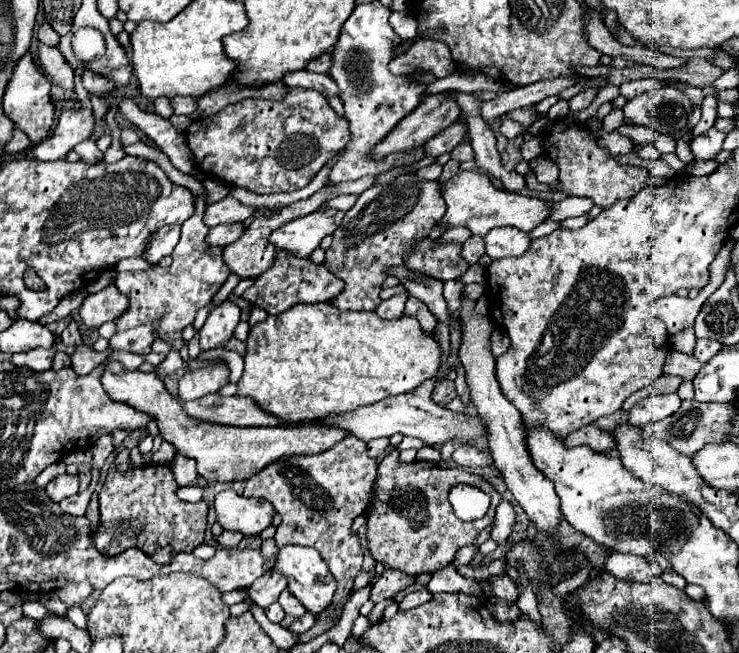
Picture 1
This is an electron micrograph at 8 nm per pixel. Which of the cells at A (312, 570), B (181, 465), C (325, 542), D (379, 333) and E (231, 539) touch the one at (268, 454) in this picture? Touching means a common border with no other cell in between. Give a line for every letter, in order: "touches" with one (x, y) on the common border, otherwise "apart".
A: apart
B: touches (190, 457)
C: touches (295, 455)
D: touches (302, 422)
E: apart

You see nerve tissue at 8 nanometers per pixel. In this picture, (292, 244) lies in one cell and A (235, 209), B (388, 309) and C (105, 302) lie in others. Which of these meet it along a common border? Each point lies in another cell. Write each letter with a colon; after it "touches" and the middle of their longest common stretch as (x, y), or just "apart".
A: apart
B: apart
C: apart

